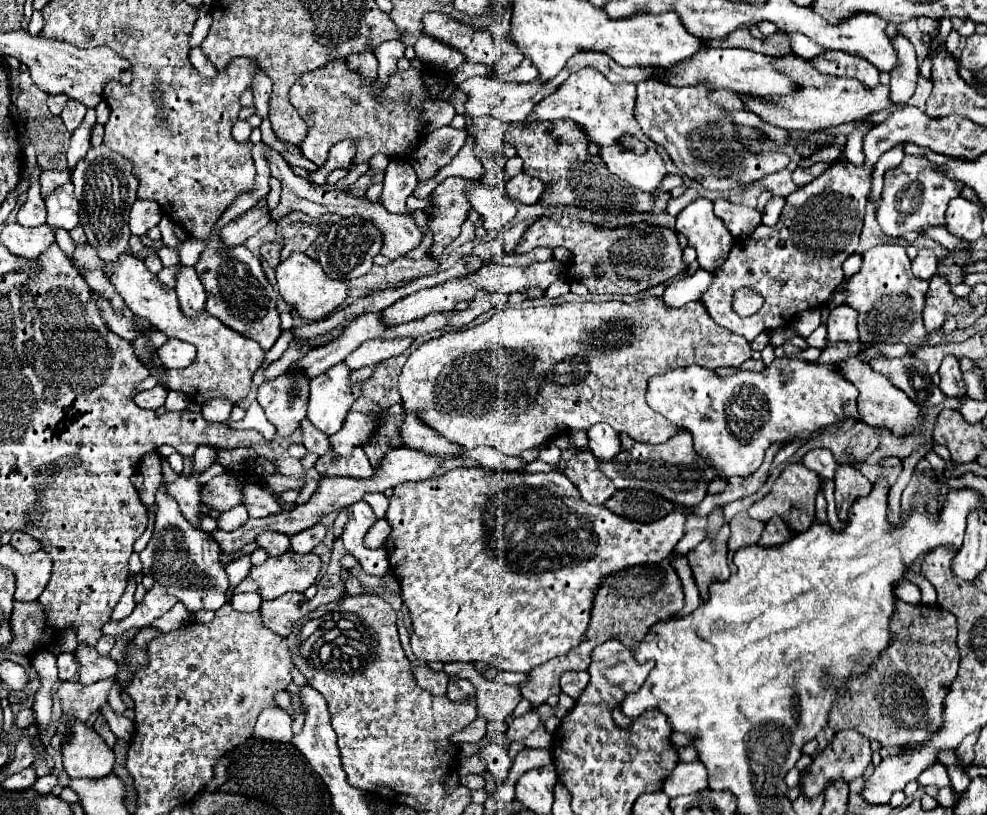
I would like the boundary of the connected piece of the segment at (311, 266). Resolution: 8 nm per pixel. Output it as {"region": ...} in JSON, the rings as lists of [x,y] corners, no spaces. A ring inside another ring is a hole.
{"region":[[[293,251],[285,261],[279,263],[277,283],[279,283],[281,297],[287,303],[291,303],[301,317],[313,319],[313,321],[331,313],[347,297],[347,285],[343,285],[341,281],[329,279],[319,267],[319,263],[315,263],[313,259],[309,259],[305,253],[299,253],[299,251]]]}

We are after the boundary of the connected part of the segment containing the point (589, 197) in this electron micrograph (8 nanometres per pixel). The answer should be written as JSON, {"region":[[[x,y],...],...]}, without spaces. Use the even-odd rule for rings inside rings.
{"region":[[[535,121],[533,125],[513,125],[505,133],[505,141],[517,149],[517,155],[523,159],[523,173],[535,179],[541,179],[545,189],[541,201],[553,207],[579,207],[591,213],[603,215],[621,215],[621,213],[651,213],[659,215],[667,209],[667,203],[673,199],[667,191],[639,191],[625,181],[617,181],[609,173],[601,157],[589,153],[589,137],[573,125],[573,121]]]}

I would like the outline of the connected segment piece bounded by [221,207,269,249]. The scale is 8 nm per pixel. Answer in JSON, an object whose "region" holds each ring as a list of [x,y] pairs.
{"region":[[[267,207],[249,209],[243,217],[239,217],[237,221],[231,221],[221,231],[221,245],[225,245],[225,249],[235,247],[235,245],[243,245],[243,241],[253,237],[261,227],[265,227],[267,221],[269,221],[269,209]]]}

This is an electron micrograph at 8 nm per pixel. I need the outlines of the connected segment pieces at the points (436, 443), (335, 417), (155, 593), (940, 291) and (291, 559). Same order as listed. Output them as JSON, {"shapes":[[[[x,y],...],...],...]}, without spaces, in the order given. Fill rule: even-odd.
{"shapes":[[[[409,413],[403,417],[403,425],[399,429],[401,439],[407,447],[413,449],[421,449],[433,455],[441,455],[441,457],[455,457],[457,453],[461,453],[463,449],[451,441],[447,441],[445,437],[441,437],[435,429],[431,429],[429,425],[425,425],[425,421],[421,421],[421,417],[415,417],[417,413]]],[[[339,363],[311,379],[307,419],[327,435],[341,429],[351,403],[359,395],[359,387],[349,385],[349,371],[347,365]]],[[[155,583],[155,587],[151,591],[147,591],[143,603],[139,603],[127,619],[108,621],[103,627],[103,635],[117,637],[117,635],[123,635],[129,629],[143,629],[143,627],[151,625],[155,619],[163,617],[175,603],[177,603],[177,599],[169,597],[165,587]]],[[[933,275],[929,279],[929,289],[923,305],[923,323],[927,331],[943,327],[947,313],[957,315],[967,309],[969,309],[969,301],[963,297],[955,297],[943,277]]],[[[285,551],[279,557],[269,557],[263,565],[253,567],[247,579],[253,579],[259,589],[261,599],[275,599],[289,591],[303,593],[309,585],[315,583],[319,575],[321,561],[317,555],[299,555]]]]}

